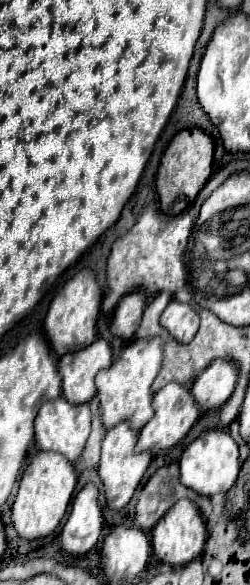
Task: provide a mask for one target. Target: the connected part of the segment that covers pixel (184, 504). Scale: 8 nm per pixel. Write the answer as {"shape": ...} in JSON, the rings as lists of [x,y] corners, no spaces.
{"shape":[[[180,500],[154,526],[154,530],[152,530],[152,550],[154,550],[154,556],[162,564],[168,564],[168,566],[174,566],[174,568],[182,568],[188,562],[192,562],[198,556],[202,556],[206,538],[208,538],[208,530],[206,530],[206,522],[204,522],[200,510],[190,500]]]}

